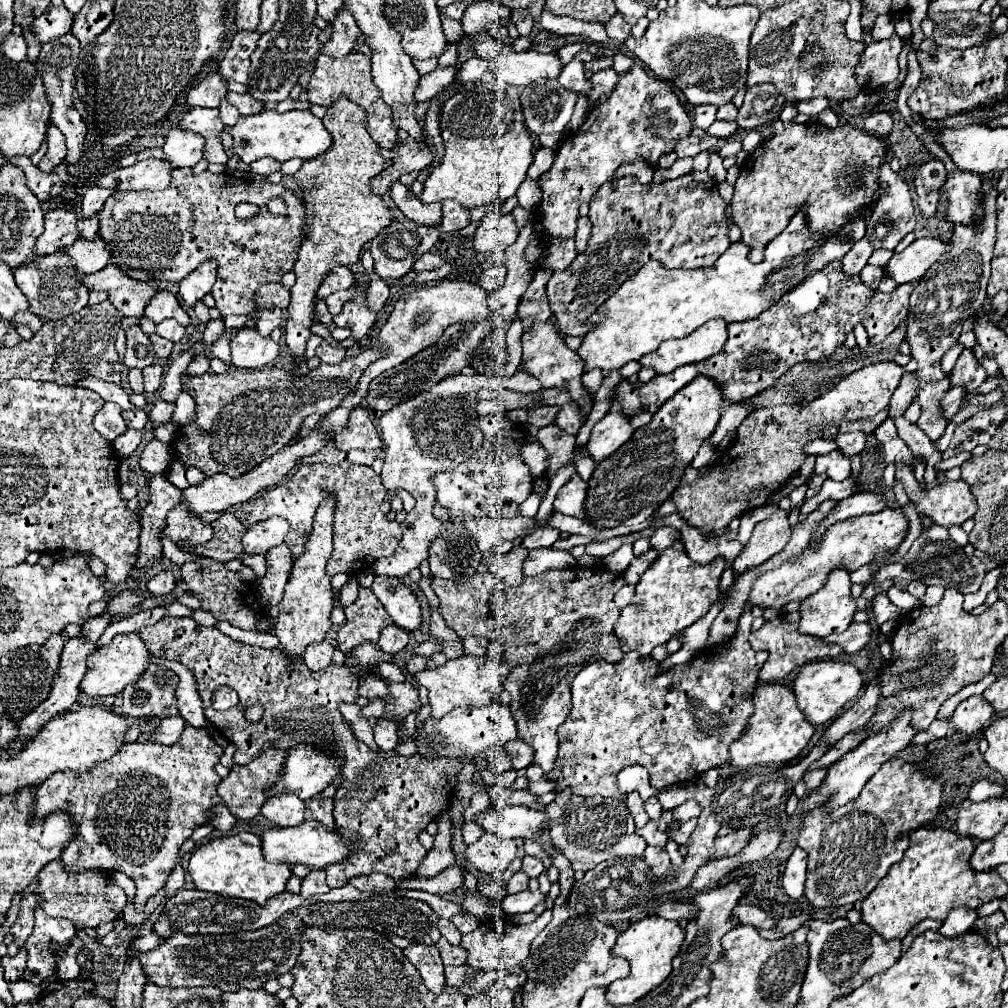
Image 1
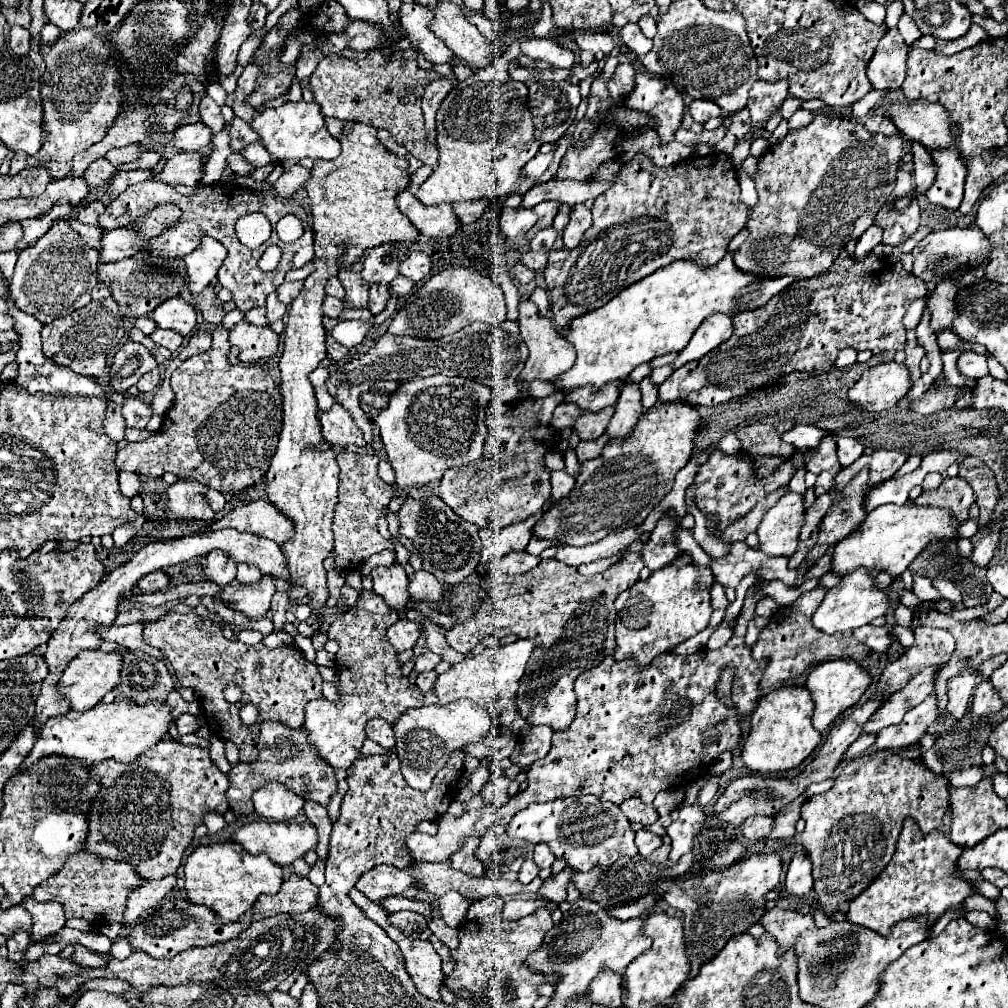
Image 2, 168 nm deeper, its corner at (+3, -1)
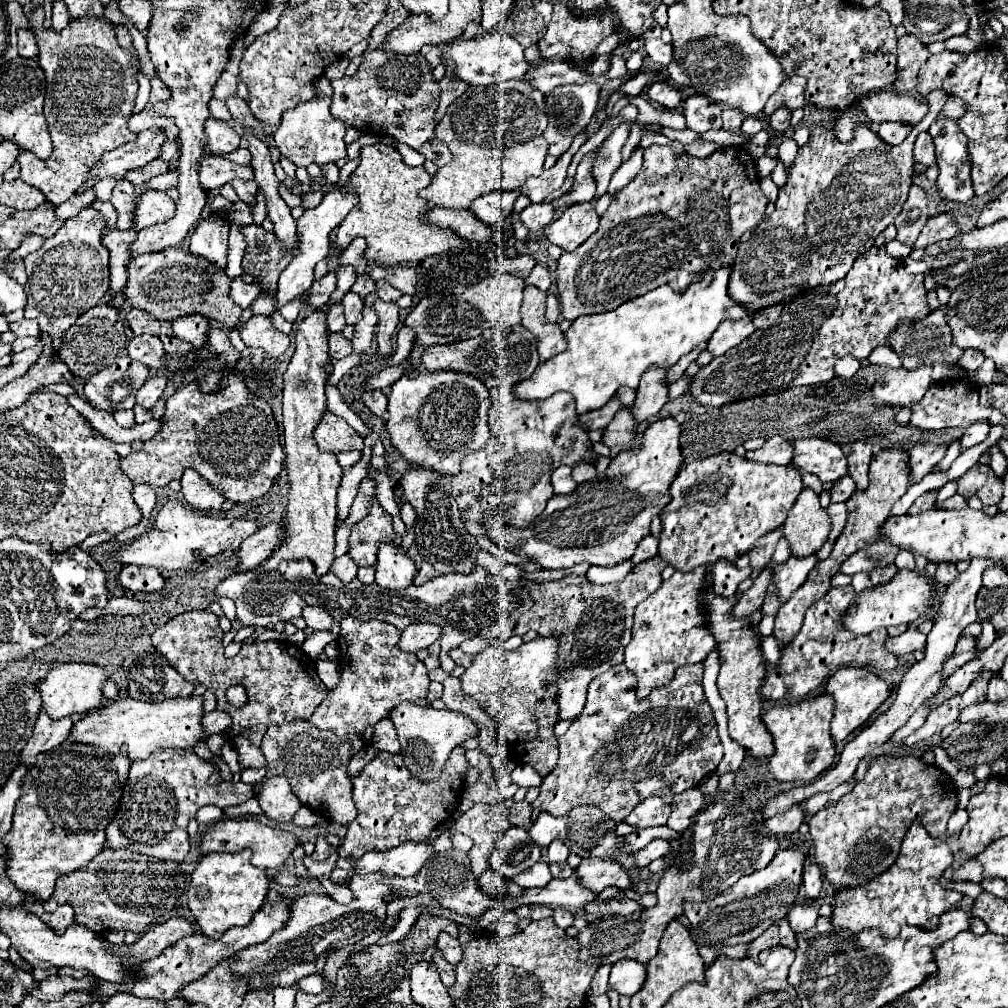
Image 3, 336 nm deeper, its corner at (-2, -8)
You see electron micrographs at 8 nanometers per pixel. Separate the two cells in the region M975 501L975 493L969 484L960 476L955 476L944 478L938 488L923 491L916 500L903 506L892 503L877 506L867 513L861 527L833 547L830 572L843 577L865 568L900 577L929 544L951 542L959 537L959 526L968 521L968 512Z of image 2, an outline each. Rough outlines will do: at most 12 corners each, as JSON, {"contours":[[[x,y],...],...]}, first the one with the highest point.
{"contours":[[[960,476],[946,477],[912,503],[947,509],[958,526],[976,501]],[[883,504],[836,543],[830,572],[900,577],[959,537],[947,509]]]}

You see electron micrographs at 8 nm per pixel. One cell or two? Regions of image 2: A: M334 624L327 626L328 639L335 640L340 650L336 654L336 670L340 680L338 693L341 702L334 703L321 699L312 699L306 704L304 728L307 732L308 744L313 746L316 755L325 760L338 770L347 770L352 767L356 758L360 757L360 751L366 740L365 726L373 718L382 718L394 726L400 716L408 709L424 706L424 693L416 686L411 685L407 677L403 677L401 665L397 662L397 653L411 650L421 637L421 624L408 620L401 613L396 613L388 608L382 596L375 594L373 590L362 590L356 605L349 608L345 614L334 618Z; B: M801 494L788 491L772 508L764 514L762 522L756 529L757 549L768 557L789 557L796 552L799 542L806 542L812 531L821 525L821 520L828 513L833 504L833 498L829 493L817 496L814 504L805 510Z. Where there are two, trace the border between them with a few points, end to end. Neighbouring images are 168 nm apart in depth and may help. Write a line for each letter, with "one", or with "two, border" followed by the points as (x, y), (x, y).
A: two, border (402, 615), (385, 632), (388, 643), (396, 653)
B: two, border (805, 510), (803, 512), (803, 522), (799, 529), (799, 541)

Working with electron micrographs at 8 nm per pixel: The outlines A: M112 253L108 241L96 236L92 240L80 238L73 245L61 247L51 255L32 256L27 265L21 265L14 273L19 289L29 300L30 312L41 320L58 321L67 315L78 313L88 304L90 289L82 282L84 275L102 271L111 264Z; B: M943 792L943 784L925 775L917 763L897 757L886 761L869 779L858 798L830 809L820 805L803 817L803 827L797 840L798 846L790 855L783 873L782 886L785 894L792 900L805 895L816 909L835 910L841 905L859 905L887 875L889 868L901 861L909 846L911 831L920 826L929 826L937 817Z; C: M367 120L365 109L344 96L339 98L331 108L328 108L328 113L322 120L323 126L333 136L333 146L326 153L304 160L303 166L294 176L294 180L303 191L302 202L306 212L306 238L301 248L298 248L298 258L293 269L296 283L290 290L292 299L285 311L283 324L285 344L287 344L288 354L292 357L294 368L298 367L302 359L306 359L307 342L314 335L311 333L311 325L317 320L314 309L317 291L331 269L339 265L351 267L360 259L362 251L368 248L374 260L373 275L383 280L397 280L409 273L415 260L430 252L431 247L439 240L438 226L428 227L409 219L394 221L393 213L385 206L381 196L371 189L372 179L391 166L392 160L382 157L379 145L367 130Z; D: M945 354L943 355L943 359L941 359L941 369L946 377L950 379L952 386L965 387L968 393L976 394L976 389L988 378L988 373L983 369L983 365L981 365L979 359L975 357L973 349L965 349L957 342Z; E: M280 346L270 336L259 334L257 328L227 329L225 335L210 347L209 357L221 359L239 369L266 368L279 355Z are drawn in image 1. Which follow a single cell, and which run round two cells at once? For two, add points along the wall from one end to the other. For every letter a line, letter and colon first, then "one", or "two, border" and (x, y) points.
A: two, border (66, 248), (66, 255), (83, 276)
B: two, border (797, 846), (800, 846), (807, 855), (804, 894)
C: two, border (393, 221), (385, 226), (367, 244), (367, 247)
D: two, border (964, 348), (958, 355), (948, 377)
E: two, border (234, 330), (230, 335), (229, 343), (231, 363)

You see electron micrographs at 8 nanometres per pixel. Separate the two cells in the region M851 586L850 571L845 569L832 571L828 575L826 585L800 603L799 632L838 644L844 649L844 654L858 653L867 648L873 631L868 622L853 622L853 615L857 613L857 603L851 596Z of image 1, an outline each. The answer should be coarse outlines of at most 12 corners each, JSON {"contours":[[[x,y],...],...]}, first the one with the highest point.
{"contours":[[[850,571],[800,603],[799,632],[826,639],[857,613]],[[868,622],[851,623],[826,638],[854,654],[867,648],[873,631]]]}

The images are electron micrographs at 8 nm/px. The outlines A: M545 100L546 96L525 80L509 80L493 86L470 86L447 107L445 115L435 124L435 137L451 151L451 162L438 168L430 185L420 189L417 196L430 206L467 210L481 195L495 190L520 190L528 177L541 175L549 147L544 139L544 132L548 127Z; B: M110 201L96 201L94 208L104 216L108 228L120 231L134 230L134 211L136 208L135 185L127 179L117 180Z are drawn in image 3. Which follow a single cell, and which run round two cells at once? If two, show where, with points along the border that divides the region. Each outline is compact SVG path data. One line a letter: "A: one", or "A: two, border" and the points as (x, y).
A: one
B: two, border (110, 201), (117, 214), (114, 227)

